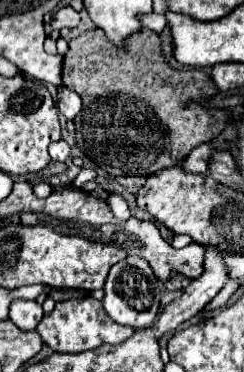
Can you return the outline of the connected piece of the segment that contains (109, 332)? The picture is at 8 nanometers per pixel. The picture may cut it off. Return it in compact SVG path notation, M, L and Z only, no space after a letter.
M90 295L78 297L78 299L68 299L68 301L58 301L54 311L50 315L44 315L44 319L36 327L36 331L40 333L42 341L52 351L62 351L62 353L82 353L88 349L96 349L104 343L122 343L134 333L134 329L114 323L106 315L102 301L98 301Z

